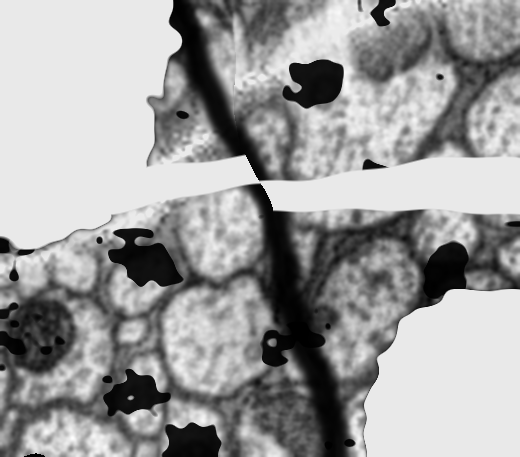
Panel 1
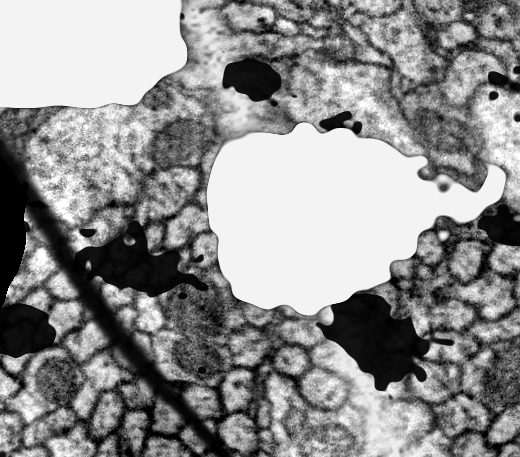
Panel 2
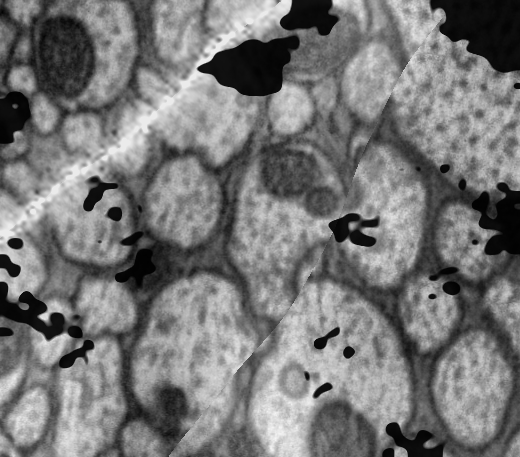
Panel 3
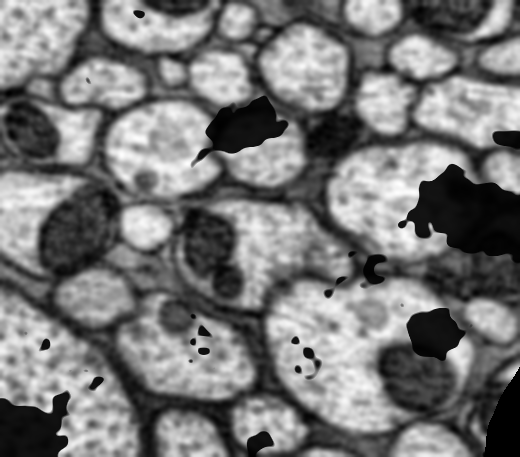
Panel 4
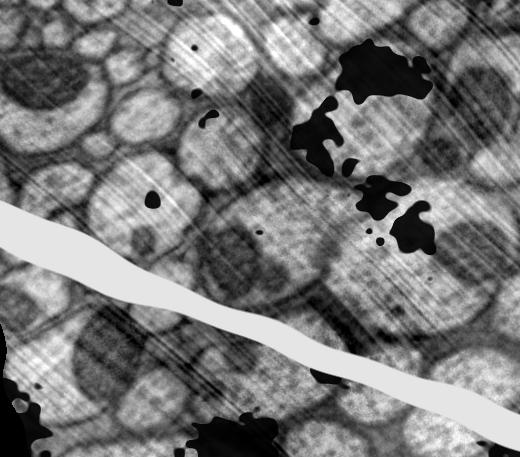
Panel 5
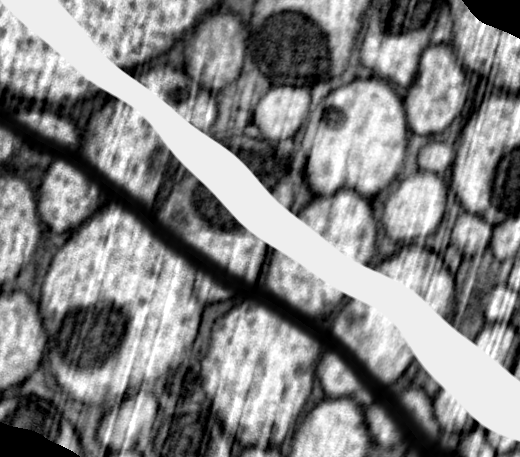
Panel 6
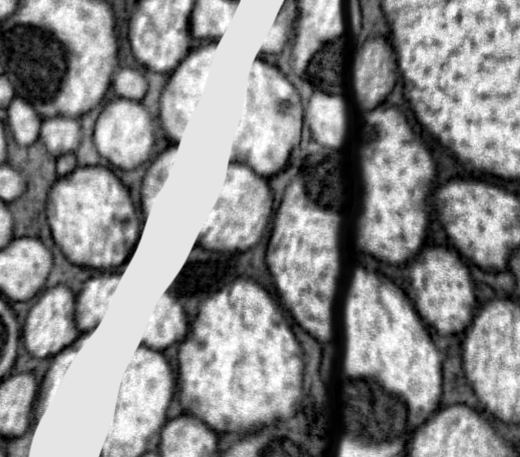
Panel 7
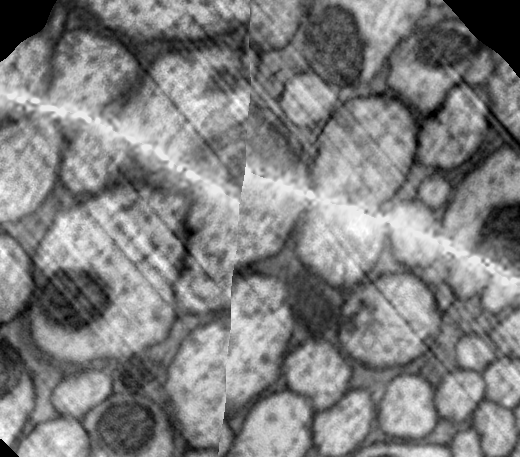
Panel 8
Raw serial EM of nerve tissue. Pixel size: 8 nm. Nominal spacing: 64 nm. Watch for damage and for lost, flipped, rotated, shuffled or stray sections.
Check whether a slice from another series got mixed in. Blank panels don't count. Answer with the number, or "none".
2

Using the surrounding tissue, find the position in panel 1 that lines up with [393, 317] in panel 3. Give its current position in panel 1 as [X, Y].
[410, 217]

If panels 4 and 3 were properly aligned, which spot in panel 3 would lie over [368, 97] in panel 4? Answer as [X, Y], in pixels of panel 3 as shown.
[107, 288]

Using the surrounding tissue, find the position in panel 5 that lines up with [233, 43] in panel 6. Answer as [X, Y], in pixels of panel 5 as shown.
[133, 398]

